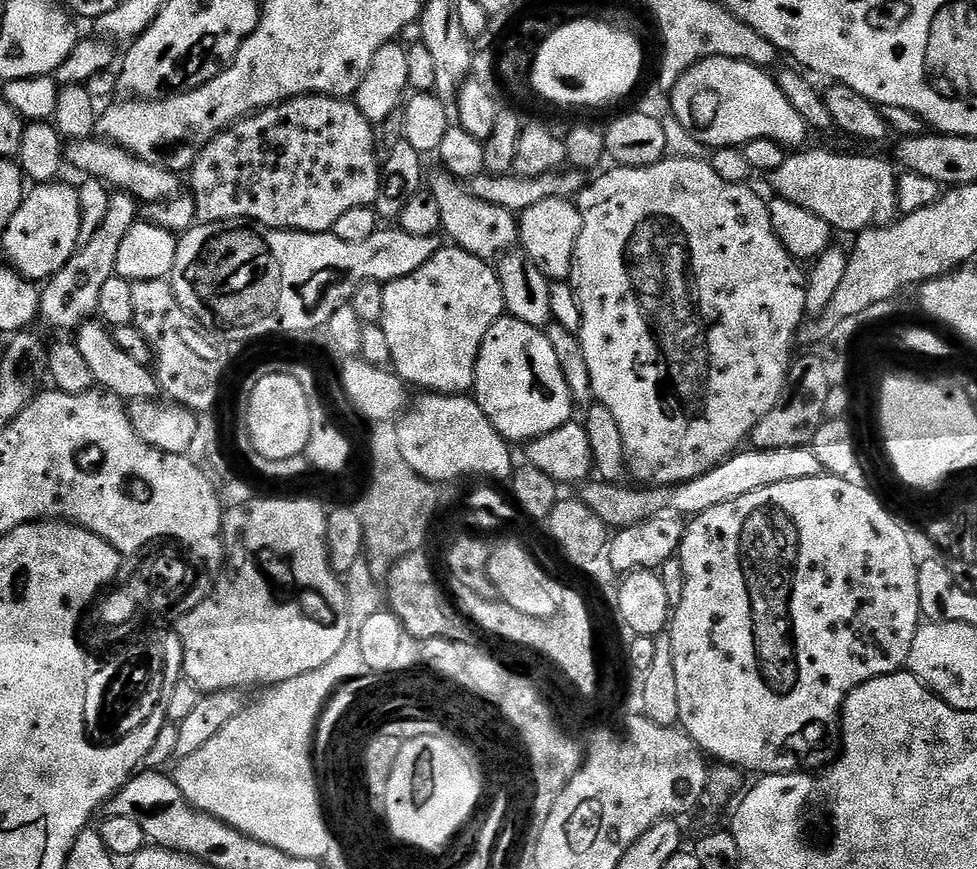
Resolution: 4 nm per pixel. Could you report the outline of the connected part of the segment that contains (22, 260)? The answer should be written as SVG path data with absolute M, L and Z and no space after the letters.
M60 183L33 187L2 233L7 263L33 282L51 280L58 270L62 270L62 266L66 266L78 247L78 232L81 229L78 190Z

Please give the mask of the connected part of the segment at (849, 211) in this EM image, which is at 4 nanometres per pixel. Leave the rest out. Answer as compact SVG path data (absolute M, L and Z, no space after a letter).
M796 150L785 155L782 166L770 173L772 188L779 199L794 202L810 214L818 214L837 233L859 234L867 228L882 228L897 219L900 203L896 193L898 172L891 163L876 156L847 156L844 152Z

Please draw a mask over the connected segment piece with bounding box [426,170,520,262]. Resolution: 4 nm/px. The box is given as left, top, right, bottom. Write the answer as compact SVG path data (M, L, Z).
M437 170L426 180L427 191L431 192L434 202L438 202L438 210L442 210L440 223L443 235L449 236L455 247L466 250L478 258L492 262L511 253L520 239L520 225L517 217L502 206L490 206L490 202L482 202L482 198L474 198L472 192L449 172Z

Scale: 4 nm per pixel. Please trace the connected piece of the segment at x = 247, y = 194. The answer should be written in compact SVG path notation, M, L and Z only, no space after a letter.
M299 96L293 100L283 100L281 104L275 104L269 108L259 109L251 116L245 116L231 128L219 132L200 151L200 157L192 163L190 194L194 198L197 221L201 224L213 224L223 220L252 220L256 224L265 224L267 228L283 228L290 232L331 232L334 222L338 222L338 218L342 218L342 214L347 214L349 210L355 208L370 208L376 203L380 189L382 160L379 155L376 157L378 136L377 133L375 136L372 132L375 132L374 125L365 118L362 110L358 110L356 103L351 99L338 96Z

